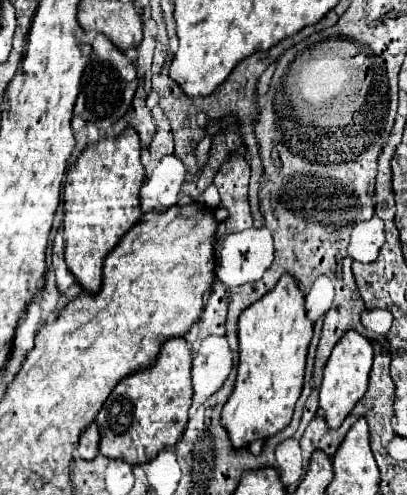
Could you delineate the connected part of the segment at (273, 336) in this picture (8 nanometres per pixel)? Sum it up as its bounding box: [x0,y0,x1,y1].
[223,274,313,448]

